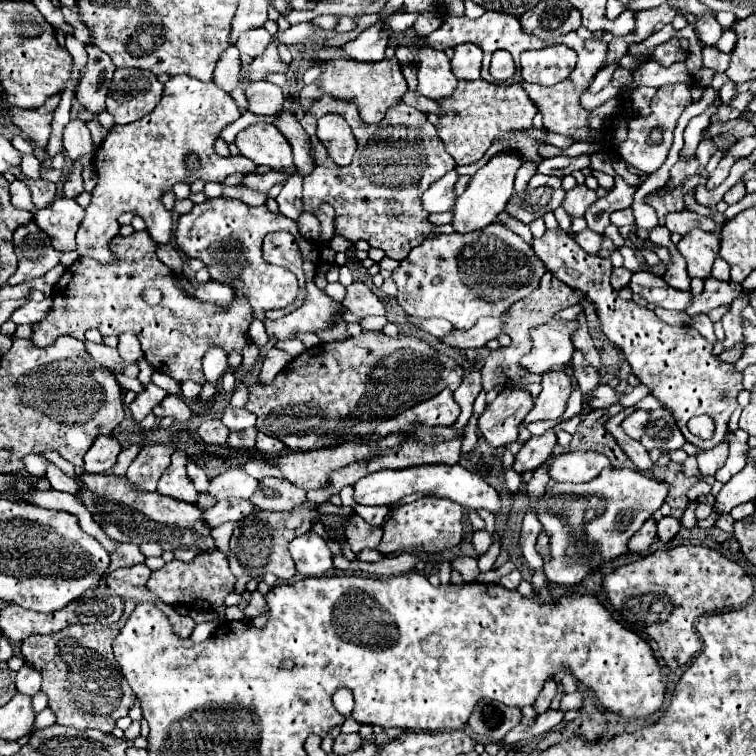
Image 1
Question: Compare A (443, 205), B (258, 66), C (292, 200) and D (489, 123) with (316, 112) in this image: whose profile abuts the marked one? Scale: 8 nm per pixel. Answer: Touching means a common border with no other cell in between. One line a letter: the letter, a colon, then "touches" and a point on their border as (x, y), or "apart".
A: touches (427, 187)
B: apart
C: touches (301, 194)
D: touches (444, 146)

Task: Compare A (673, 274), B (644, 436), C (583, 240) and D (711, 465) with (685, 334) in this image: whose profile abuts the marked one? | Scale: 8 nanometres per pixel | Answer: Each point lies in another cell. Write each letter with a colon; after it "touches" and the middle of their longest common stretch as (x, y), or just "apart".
A: apart
B: touches (675, 421)
C: touches (579, 246)
D: touches (714, 446)

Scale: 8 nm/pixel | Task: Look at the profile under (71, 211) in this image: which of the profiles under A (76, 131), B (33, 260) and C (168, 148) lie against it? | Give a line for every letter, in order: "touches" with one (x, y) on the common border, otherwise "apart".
A: apart
B: touches (47, 237)
C: touches (78, 228)

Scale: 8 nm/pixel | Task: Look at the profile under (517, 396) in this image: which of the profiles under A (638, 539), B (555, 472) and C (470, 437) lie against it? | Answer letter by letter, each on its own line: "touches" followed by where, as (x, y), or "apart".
A: apart
B: apart
C: touches (477, 426)

